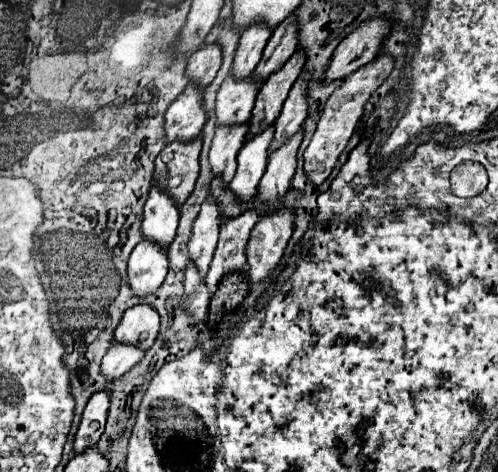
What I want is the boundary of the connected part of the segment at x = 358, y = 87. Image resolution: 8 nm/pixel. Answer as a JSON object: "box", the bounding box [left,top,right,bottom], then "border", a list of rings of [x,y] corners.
{"box":[303,56,393,186],"border":[[[379,56],[377,60],[369,62],[367,66],[359,68],[357,72],[353,72],[351,76],[347,76],[345,82],[343,82],[343,86],[337,88],[329,96],[329,100],[327,100],[327,104],[323,108],[323,114],[321,114],[321,118],[317,122],[317,130],[315,130],[315,134],[311,138],[311,144],[307,146],[307,150],[303,154],[303,170],[305,170],[305,174],[307,174],[307,178],[309,178],[311,184],[319,186],[331,174],[333,166],[339,160],[339,154],[343,152],[343,148],[347,146],[347,142],[349,142],[349,138],[351,138],[351,134],[355,130],[357,120],[363,114],[365,102],[369,100],[369,96],[373,94],[373,90],[377,90],[377,86],[389,76],[391,68],[393,68],[393,60],[389,56]]]}

